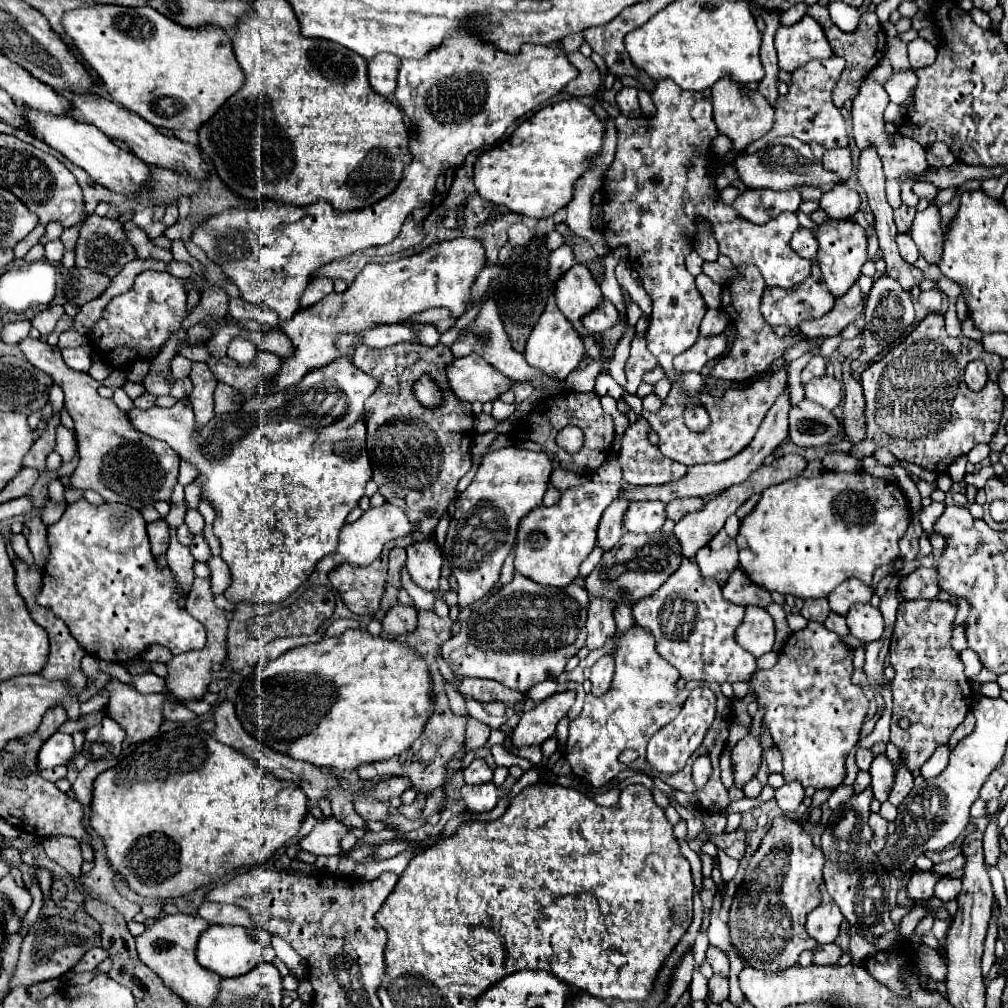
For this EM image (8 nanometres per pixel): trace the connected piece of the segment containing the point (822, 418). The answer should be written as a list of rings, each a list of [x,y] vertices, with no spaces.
[[[801,400],[797,406],[789,412],[789,438],[795,442],[795,446],[801,448],[813,448],[823,446],[833,440],[847,440],[847,434],[843,432],[843,426],[835,418],[831,410],[825,410],[817,402]]]

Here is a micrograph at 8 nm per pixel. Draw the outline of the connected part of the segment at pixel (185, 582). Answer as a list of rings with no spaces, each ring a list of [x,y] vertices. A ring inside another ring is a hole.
[[[175,528],[169,530],[171,534],[171,540],[169,540],[169,550],[167,550],[167,562],[169,562],[169,568],[173,572],[173,576],[177,578],[179,582],[179,588],[183,594],[189,592],[191,584],[193,584],[193,566],[195,566],[195,558],[193,554],[189,552],[187,546],[183,546],[177,536],[175,536]]]

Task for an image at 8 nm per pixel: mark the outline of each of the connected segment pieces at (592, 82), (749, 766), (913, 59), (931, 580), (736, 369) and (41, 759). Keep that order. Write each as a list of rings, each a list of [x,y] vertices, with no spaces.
[[[575,52],[575,54],[567,54],[569,62],[579,70],[579,76],[575,80],[571,80],[563,90],[575,98],[583,98],[583,96],[595,96],[597,88],[599,88],[599,70],[593,64],[591,58],[585,58],[583,54]]]
[[[747,734],[743,740],[735,744],[731,750],[731,762],[733,762],[733,774],[735,774],[735,786],[743,788],[759,770],[761,764],[761,744],[755,736]]]
[[[915,38],[913,42],[909,42],[909,62],[911,62],[913,70],[933,64],[935,56],[937,56],[937,50],[929,40]]]
[[[917,568],[909,576],[905,576],[899,584],[899,592],[905,600],[915,598],[937,598],[937,570],[935,568]]]
[[[739,266],[737,270],[743,274],[743,278],[733,278],[727,284],[727,288],[723,288],[723,294],[721,294],[721,308],[729,314],[729,318],[737,330],[737,340],[733,342],[727,356],[723,360],[719,360],[717,366],[713,368],[713,380],[715,378],[749,380],[753,376],[759,376],[765,370],[769,370],[769,366],[775,360],[783,358],[783,352],[789,346],[799,342],[795,338],[779,338],[773,332],[773,328],[765,322],[765,318],[761,316],[759,304],[761,304],[761,294],[765,290],[765,280],[761,278],[759,270],[755,266]]]
[[[55,732],[39,750],[37,754],[37,766],[53,768],[59,764],[67,764],[67,760],[73,756],[73,738],[63,732]]]

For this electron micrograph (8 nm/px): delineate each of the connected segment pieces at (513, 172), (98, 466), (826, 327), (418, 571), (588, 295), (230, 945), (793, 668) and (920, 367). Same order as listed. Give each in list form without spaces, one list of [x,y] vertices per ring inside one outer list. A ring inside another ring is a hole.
[[[565,100],[549,104],[537,110],[531,118],[527,118],[503,144],[483,152],[475,162],[475,186],[481,198],[493,202],[495,206],[509,208],[521,216],[531,218],[547,218],[557,210],[565,208],[573,198],[575,182],[591,168],[593,156],[599,156],[605,136],[605,124],[597,118],[597,114],[579,100]]]
[[[35,338],[21,340],[19,348],[35,368],[47,372],[65,392],[65,408],[75,422],[79,452],[79,466],[71,476],[73,486],[81,490],[91,488],[99,492],[105,502],[125,502],[137,510],[157,500],[169,502],[179,476],[177,452],[165,442],[137,432],[111,398],[101,398],[97,394],[99,382],[85,372],[67,368],[57,348]]]
[[[853,284],[845,296],[835,300],[835,308],[829,314],[825,314],[819,320],[801,322],[799,330],[809,338],[837,336],[843,332],[843,328],[847,324],[851,324],[859,318],[861,310],[863,310],[863,296],[859,290],[859,284]]]
[[[435,540],[427,542],[417,542],[407,548],[407,572],[411,580],[429,592],[433,592],[437,598],[441,598],[449,608],[459,604],[455,592],[443,592],[439,588],[439,578],[441,578],[441,552],[435,544]]]
[[[575,264],[573,268],[569,268],[569,270],[555,282],[555,300],[557,300],[557,308],[565,314],[567,320],[579,320],[579,318],[583,318],[589,310],[593,310],[593,306],[597,306],[597,302],[601,302],[601,288],[599,288],[599,284],[591,278],[591,272],[587,270],[587,266]]]
[[[209,926],[197,946],[197,960],[203,968],[217,972],[221,978],[231,978],[239,974],[247,974],[261,962],[261,946],[259,942],[249,934],[249,930],[241,926]]]
[[[809,622],[805,630],[789,636],[783,646],[777,664],[771,670],[757,670],[751,678],[751,688],[757,694],[759,706],[765,708],[763,722],[769,726],[775,746],[783,754],[783,778],[785,782],[801,782],[803,788],[813,786],[817,790],[837,788],[845,774],[845,760],[853,746],[859,742],[859,732],[867,716],[869,700],[865,692],[851,684],[853,674],[853,650],[847,648],[837,634],[827,630],[819,622]]]
[[[929,312],[913,332],[895,348],[891,348],[881,360],[869,364],[861,374],[861,384],[867,400],[867,420],[865,420],[865,440],[851,448],[855,458],[871,456],[877,448],[887,448],[895,458],[909,460],[921,468],[943,472],[959,456],[965,456],[973,446],[981,442],[991,442],[991,436],[997,432],[1001,414],[1005,408],[1005,394],[997,384],[997,376],[1003,370],[1003,358],[983,350],[983,344],[965,336],[951,338],[945,332],[945,318],[941,312]],[[971,360],[983,360],[987,364],[989,380],[987,386],[979,392],[973,392],[963,382],[965,366]]]

